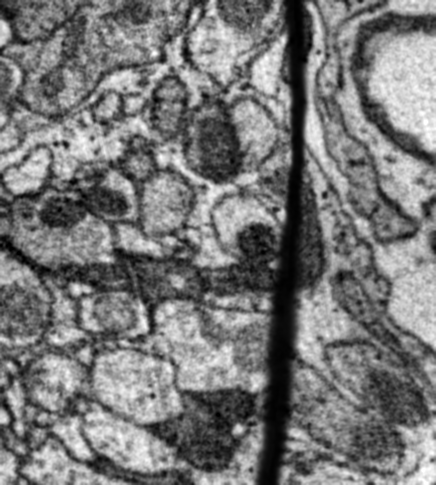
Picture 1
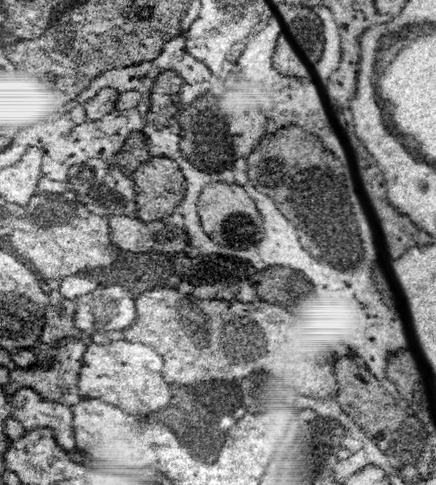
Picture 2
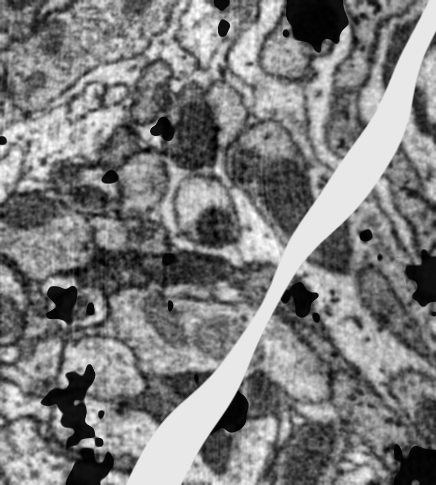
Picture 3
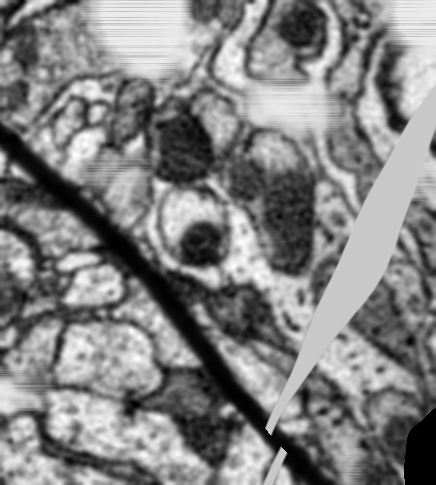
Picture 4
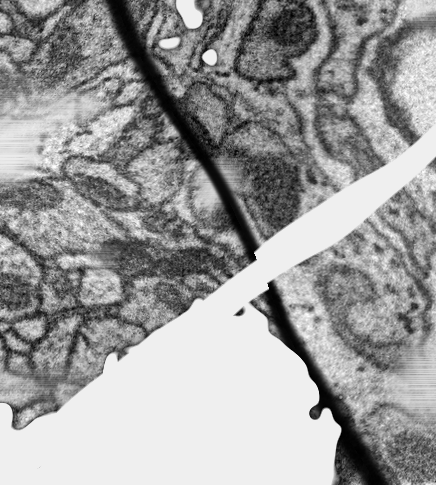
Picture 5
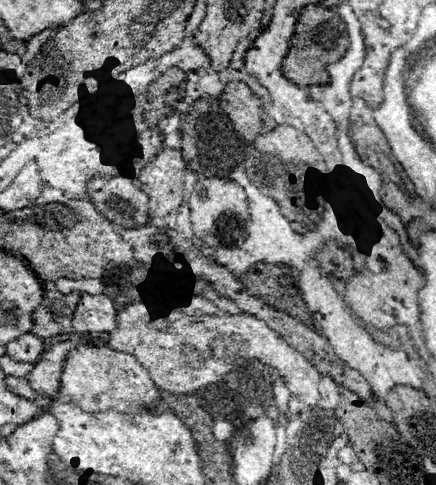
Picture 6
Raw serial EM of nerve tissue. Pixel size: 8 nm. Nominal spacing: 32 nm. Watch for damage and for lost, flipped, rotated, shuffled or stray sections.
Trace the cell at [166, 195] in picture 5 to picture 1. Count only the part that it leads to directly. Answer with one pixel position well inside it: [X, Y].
[165, 200]

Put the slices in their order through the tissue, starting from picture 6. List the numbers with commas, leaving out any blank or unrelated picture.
6, 5, 4, 3, 2, 1

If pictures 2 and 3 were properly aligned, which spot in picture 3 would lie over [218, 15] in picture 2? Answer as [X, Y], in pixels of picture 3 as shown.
[206, 9]

